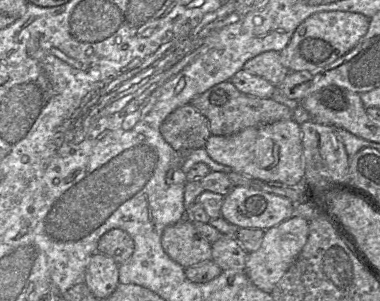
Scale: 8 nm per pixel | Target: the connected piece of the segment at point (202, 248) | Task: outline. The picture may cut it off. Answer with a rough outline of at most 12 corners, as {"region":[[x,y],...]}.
{"region":[[189,219],[167,226],[161,244],[184,268],[212,259]]}

